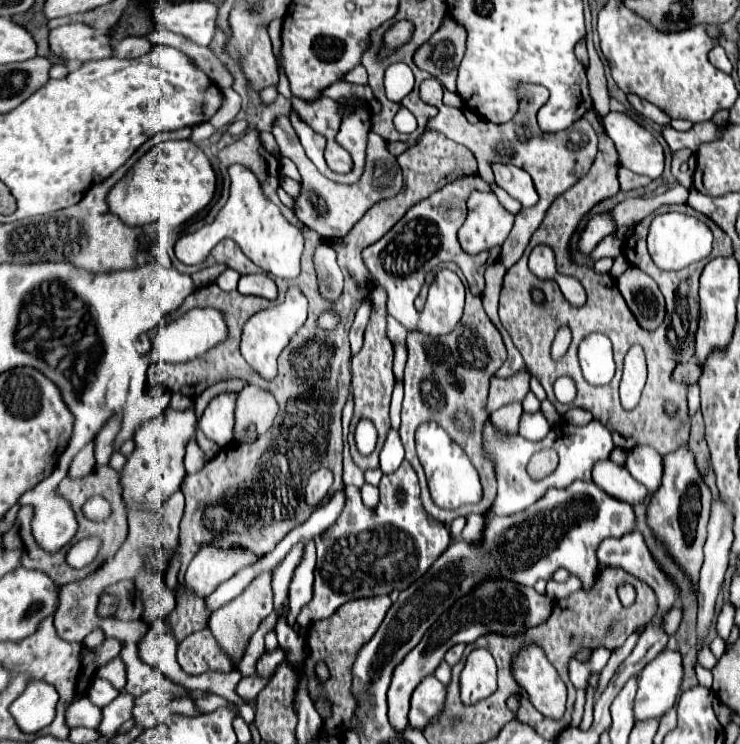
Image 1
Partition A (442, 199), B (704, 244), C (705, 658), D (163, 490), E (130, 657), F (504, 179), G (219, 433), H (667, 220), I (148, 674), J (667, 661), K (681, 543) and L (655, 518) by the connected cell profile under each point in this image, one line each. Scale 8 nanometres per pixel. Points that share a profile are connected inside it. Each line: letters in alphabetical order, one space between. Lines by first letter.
A
B H
C
D
E I
F
G
J
K L

